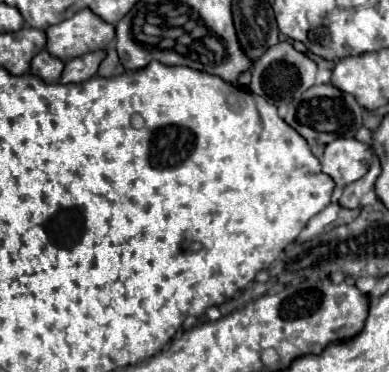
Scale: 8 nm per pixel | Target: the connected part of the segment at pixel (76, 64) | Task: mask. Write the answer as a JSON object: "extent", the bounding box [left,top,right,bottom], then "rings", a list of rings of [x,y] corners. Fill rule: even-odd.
{"extent":[59,50,105,84],"rings":[[[97,50],[97,52],[87,52],[85,56],[79,56],[79,58],[73,58],[73,60],[65,62],[65,68],[63,68],[63,74],[61,74],[59,82],[69,84],[69,82],[89,80],[91,76],[97,74],[99,62],[103,58],[105,58],[105,52]]]}

